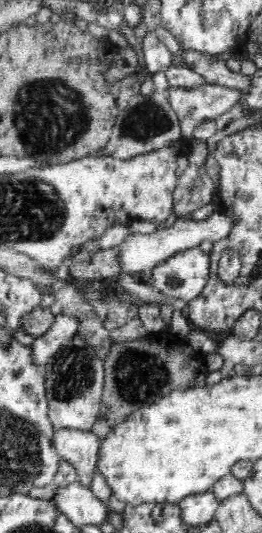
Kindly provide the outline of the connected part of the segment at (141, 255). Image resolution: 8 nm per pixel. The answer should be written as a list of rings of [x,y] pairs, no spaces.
[[[214,212],[209,218],[202,221],[193,219],[178,219],[172,226],[163,230],[157,230],[152,234],[131,234],[128,239],[121,244],[119,248],[120,263],[122,263],[122,273],[130,274],[137,279],[142,275],[144,270],[150,270],[158,266],[171,256],[178,252],[199,246],[203,241],[210,241],[212,244],[220,240],[228,239],[232,226],[236,224],[236,219],[226,213]]]

